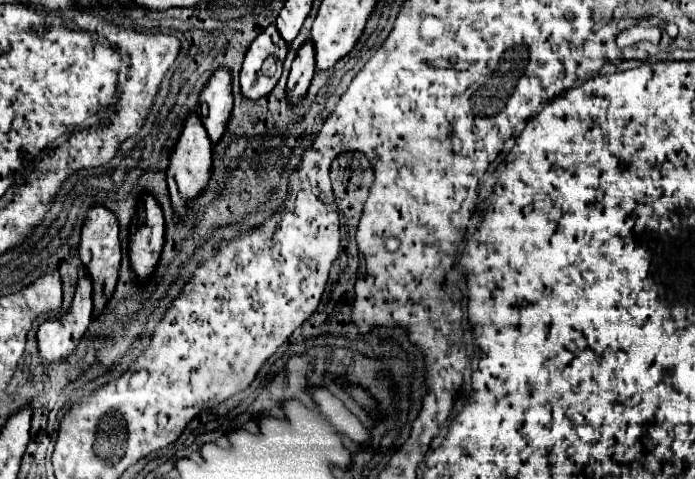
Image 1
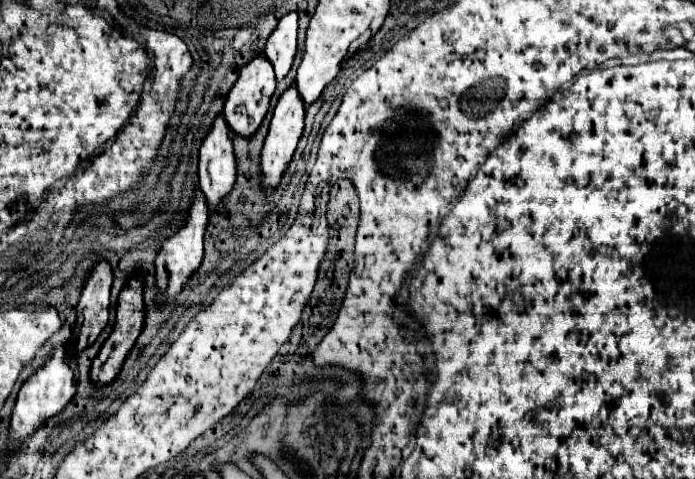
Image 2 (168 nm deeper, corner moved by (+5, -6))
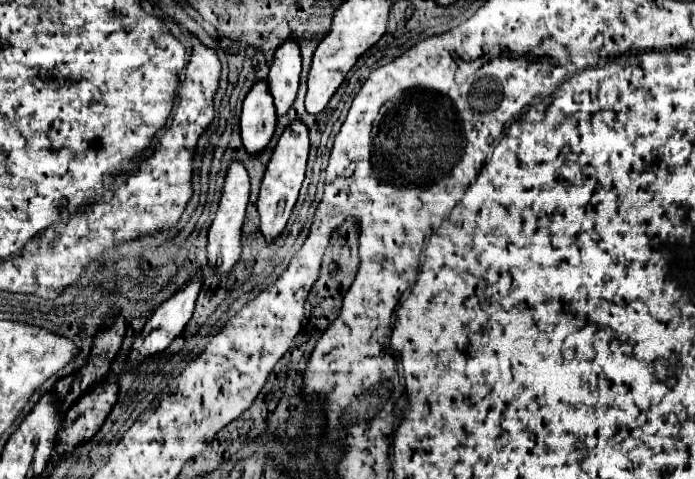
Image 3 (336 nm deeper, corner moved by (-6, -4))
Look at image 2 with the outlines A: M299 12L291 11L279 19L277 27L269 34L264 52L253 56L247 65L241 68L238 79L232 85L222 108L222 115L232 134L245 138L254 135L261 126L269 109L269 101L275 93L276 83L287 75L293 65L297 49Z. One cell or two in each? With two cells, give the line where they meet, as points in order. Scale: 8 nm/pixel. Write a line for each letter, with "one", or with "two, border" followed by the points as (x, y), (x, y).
A: two, border (264, 52), (263, 54), (271, 65), (273, 75), (277, 81)

